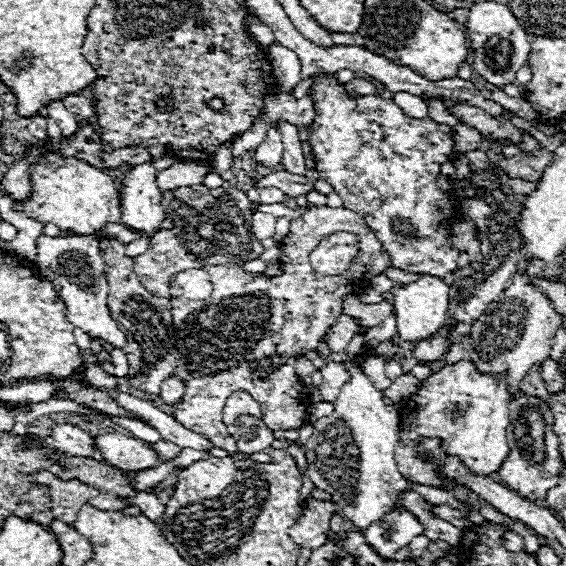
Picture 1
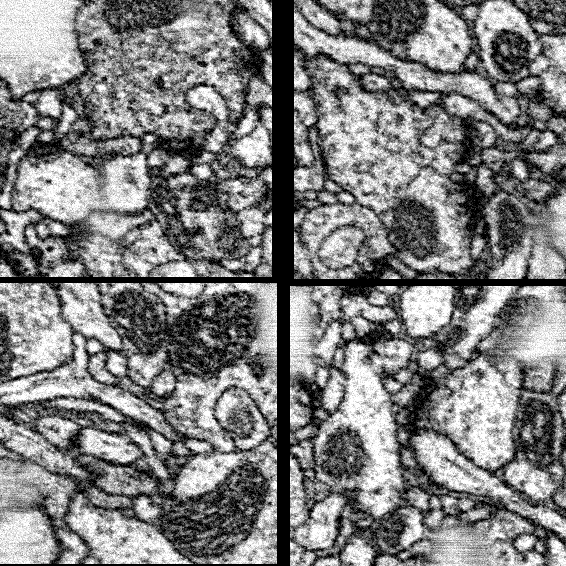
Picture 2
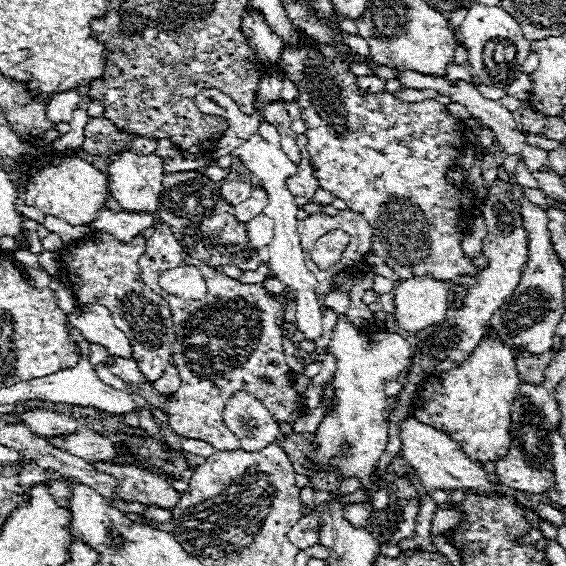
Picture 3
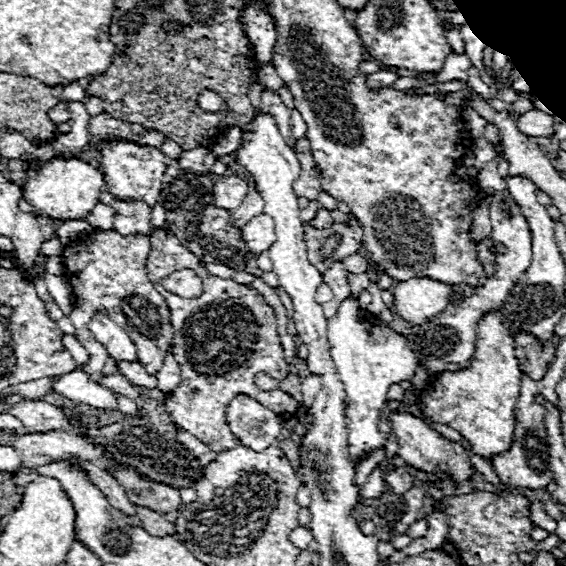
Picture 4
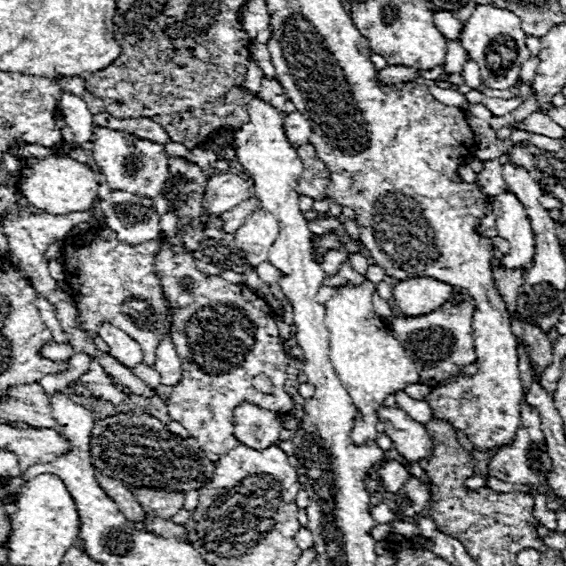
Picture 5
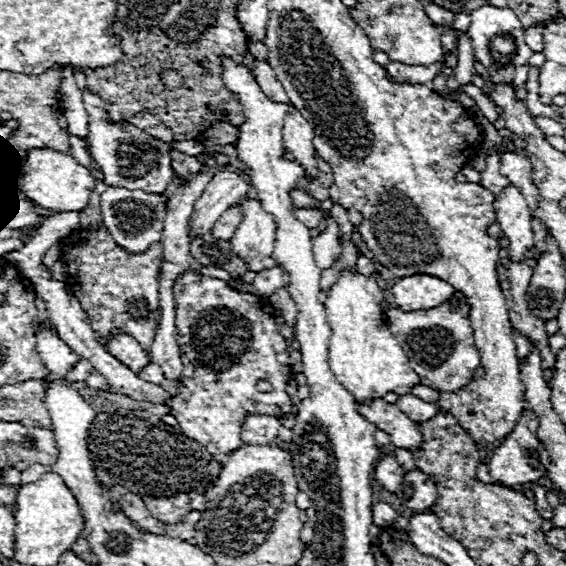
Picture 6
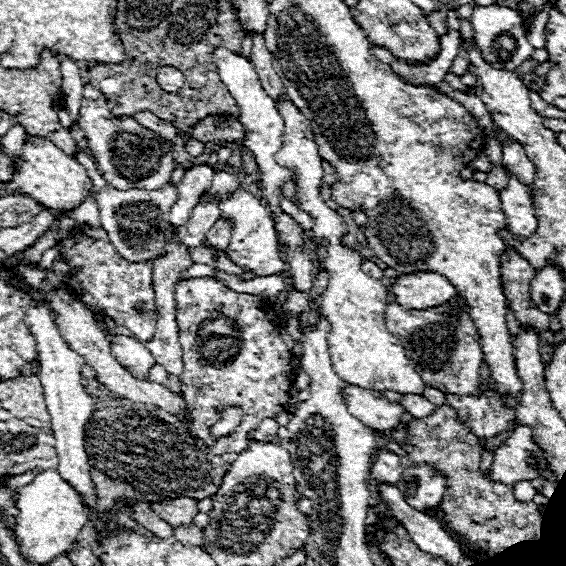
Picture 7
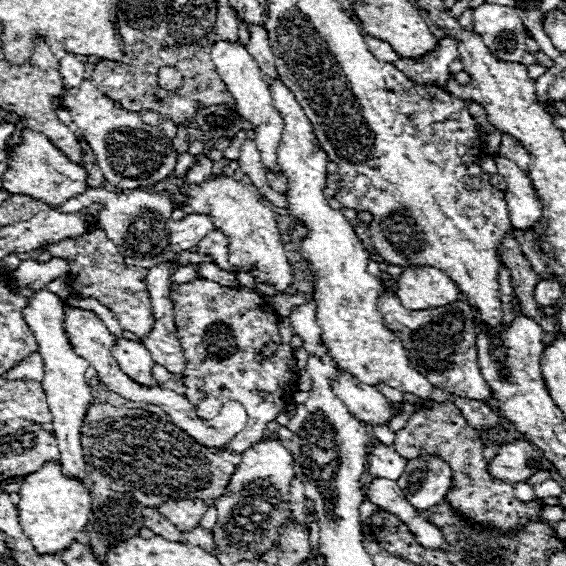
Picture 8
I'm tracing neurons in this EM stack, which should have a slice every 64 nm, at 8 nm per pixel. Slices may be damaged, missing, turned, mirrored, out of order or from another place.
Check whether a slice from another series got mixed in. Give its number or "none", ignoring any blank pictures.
none

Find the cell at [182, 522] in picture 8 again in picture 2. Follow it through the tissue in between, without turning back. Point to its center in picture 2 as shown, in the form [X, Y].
[119, 480]

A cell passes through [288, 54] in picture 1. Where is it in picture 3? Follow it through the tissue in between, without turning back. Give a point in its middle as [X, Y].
[289, 93]

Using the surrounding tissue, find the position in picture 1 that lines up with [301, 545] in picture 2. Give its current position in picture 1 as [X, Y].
[295, 543]

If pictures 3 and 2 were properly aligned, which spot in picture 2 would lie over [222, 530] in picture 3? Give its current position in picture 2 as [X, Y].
[216, 527]

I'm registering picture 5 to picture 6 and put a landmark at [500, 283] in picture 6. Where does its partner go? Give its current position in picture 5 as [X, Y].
[500, 283]

